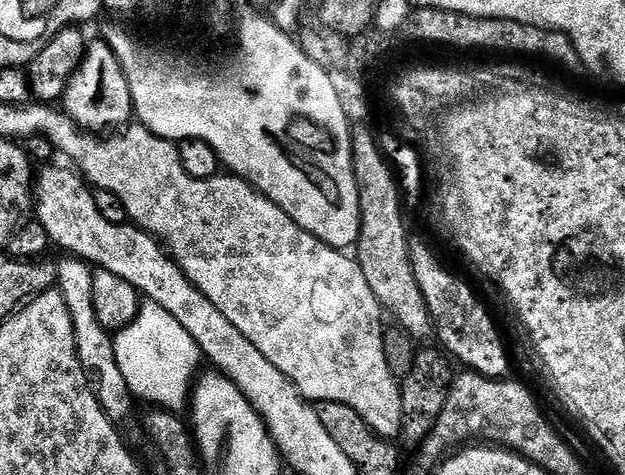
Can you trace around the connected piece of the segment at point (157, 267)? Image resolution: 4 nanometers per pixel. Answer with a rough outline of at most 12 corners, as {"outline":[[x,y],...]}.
{"outline":[[47,167],[54,246],[127,281],[187,279],[154,236],[109,223],[78,172]]}

